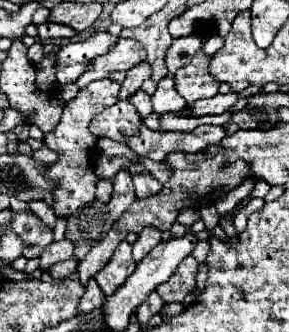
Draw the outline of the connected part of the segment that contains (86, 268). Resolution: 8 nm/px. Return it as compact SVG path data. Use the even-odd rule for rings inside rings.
M170 153L164 159L164 163L168 163L174 169L174 173L172 173L170 181L164 185L164 189L156 197L134 201L126 209L126 213L120 217L120 221L114 223L114 227L108 231L108 235L96 247L92 247L92 251L86 255L84 261L80 261L80 265L78 265L78 281L84 287L88 285L88 279L92 279L100 269L104 269L104 265L110 261L116 245L120 241L124 241L130 231L140 233L148 225L152 225L152 227L156 227L160 231L168 231L174 225L176 215L182 209L188 209L188 207L200 209L204 205L208 205L208 203L218 201L222 195L226 195L228 191L236 189L244 181L244 177L248 175L248 165L244 165L244 161L236 161L234 165L226 165L224 157L220 157L220 155L206 155L206 159L202 159L202 153L196 153L196 155Z

